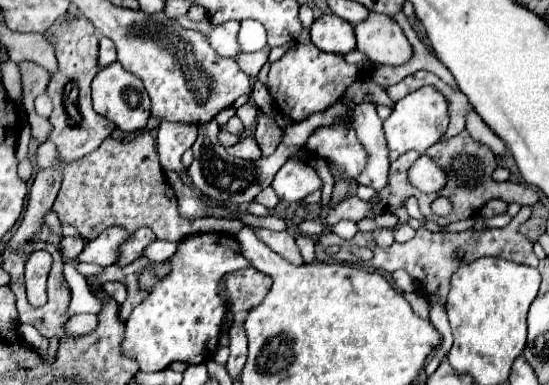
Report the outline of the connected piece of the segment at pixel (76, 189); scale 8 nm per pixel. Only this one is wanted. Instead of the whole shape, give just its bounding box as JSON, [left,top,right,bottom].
[36,132,244,240]

